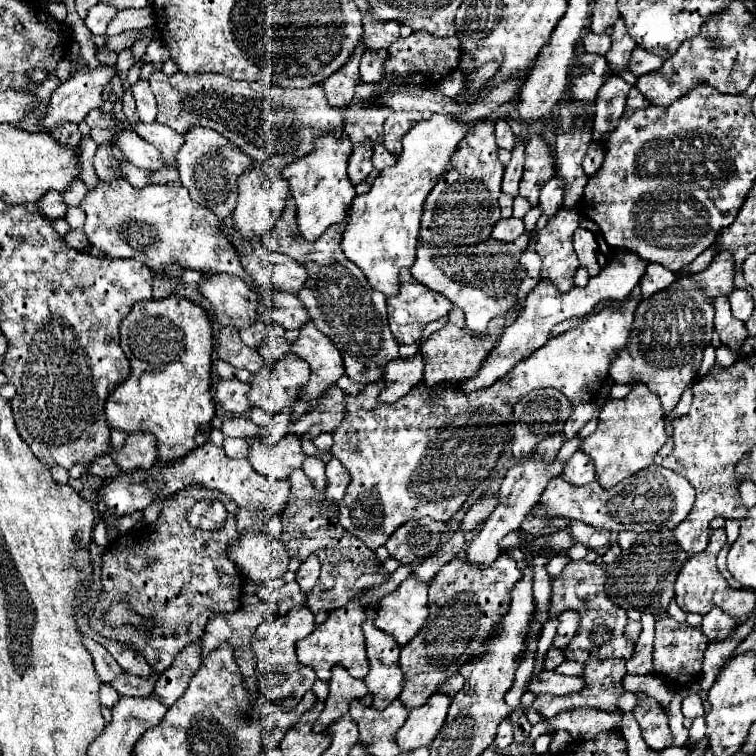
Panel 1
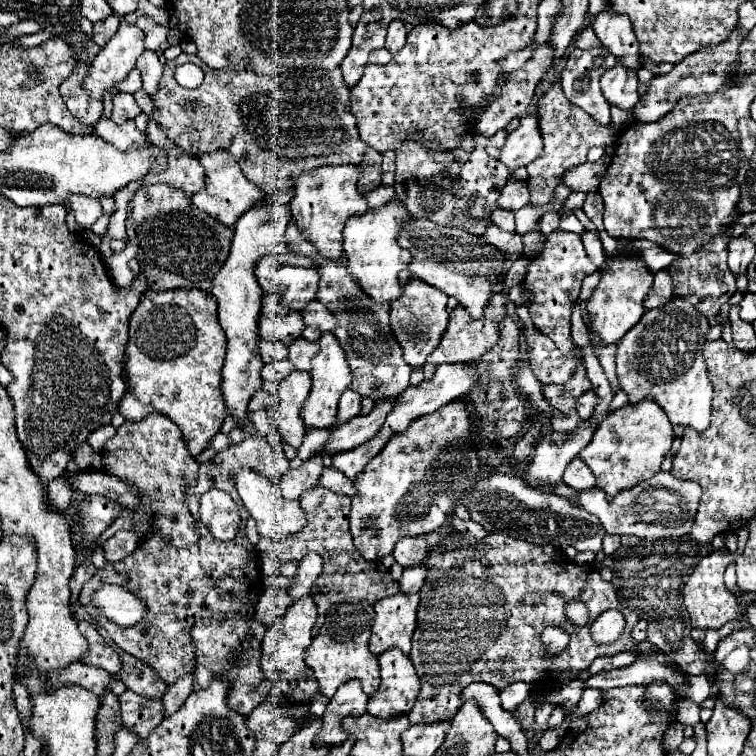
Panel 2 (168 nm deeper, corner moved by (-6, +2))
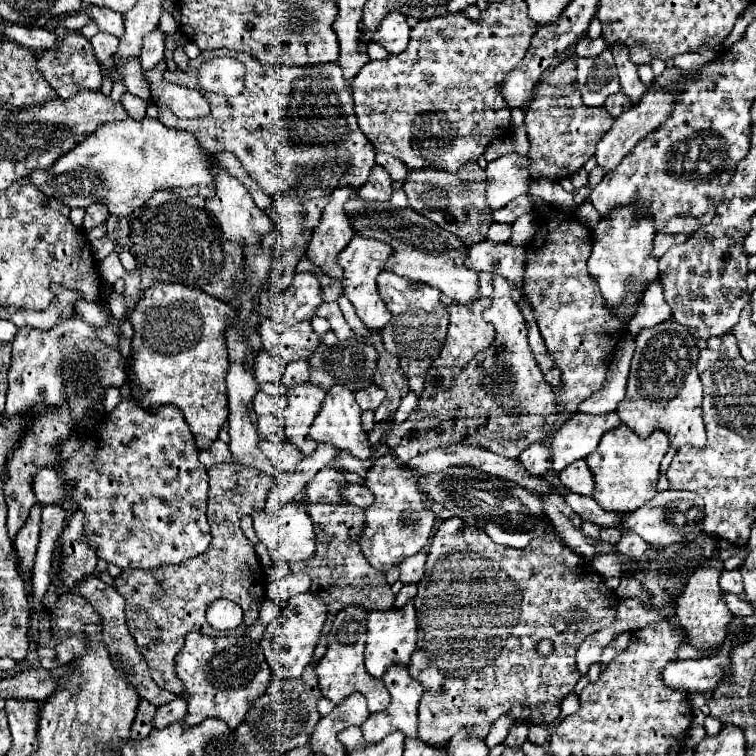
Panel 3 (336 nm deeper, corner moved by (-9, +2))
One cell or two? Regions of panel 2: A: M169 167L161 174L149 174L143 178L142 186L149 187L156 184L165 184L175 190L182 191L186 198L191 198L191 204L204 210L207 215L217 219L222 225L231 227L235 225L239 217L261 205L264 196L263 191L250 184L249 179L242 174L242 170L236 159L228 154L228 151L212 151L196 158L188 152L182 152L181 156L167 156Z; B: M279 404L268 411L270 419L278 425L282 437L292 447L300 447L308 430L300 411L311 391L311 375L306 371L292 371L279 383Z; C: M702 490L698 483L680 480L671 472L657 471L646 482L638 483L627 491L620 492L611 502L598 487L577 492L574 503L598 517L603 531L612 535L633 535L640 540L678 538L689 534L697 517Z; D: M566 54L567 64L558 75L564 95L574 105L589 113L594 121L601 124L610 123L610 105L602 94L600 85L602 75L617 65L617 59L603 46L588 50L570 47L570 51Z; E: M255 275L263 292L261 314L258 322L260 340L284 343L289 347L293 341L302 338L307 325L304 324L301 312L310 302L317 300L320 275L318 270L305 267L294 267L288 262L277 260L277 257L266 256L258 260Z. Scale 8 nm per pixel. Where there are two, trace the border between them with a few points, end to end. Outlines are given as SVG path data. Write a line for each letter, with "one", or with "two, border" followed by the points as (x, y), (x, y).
A: two, border (199, 158), (205, 174), (204, 185), (200, 191), (195, 192), (190, 197)
B: one
C: one
D: one
E: two, border (263, 293), (275, 294), (287, 309), (300, 312)

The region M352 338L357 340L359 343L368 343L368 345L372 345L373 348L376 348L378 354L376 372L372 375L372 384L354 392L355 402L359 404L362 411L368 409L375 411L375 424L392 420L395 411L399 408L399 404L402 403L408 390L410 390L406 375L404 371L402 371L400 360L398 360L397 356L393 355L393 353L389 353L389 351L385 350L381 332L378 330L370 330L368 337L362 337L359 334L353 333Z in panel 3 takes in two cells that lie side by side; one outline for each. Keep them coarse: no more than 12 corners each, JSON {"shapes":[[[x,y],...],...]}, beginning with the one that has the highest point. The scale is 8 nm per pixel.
{"shapes":[[[381,332],[352,334],[376,348],[372,384],[386,391],[374,422],[392,420],[408,390],[396,355],[385,350]],[[375,384],[354,392],[362,411],[377,410],[386,391]]]}

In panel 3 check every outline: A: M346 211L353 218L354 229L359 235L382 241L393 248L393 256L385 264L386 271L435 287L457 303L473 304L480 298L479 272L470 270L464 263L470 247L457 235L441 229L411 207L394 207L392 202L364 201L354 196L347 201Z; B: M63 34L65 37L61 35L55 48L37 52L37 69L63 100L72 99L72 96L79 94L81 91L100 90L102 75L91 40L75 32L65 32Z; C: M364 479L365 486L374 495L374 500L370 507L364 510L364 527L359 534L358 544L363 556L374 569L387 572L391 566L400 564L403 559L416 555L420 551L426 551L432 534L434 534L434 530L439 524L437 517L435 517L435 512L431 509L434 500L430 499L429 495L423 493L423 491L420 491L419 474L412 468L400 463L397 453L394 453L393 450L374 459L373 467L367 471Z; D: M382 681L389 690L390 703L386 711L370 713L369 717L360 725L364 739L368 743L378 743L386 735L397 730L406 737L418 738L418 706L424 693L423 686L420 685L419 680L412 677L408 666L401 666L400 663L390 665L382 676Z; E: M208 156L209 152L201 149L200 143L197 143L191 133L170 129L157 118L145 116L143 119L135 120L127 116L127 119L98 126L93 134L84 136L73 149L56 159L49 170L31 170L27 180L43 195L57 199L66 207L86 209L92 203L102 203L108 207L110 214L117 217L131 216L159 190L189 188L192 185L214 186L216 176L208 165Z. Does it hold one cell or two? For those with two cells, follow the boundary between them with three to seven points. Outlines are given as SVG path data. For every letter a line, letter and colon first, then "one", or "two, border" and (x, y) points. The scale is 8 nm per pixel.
A: one
B: one
C: one
D: one
E: one

